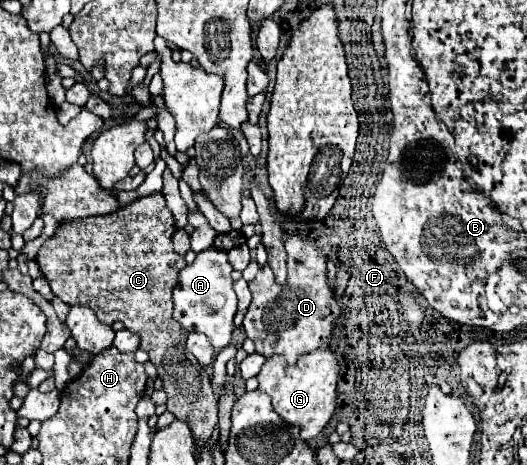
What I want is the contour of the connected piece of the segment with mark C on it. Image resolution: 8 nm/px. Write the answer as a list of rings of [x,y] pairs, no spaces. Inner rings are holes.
[[[151,193],[133,201],[127,207],[117,209],[111,215],[63,221],[55,235],[39,249],[37,263],[43,277],[49,281],[53,293],[61,301],[65,301],[67,305],[85,305],[95,311],[101,323],[111,325],[115,321],[121,321],[125,329],[139,335],[139,349],[149,353],[151,363],[157,367],[157,377],[163,381],[163,391],[167,393],[167,411],[171,411],[175,419],[189,425],[195,447],[205,447],[217,427],[217,395],[205,369],[185,349],[187,331],[171,317],[171,291],[177,285],[179,271],[187,265],[185,259],[173,251],[173,233],[175,221],[165,205],[163,193]]]

